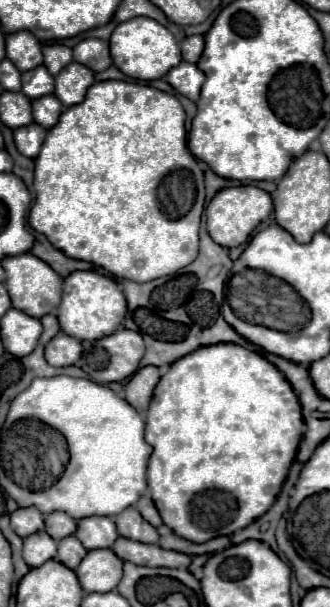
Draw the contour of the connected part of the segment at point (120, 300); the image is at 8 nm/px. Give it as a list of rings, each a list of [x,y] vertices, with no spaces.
[[[77,270],[77,272],[71,272],[63,280],[63,298],[55,314],[65,334],[77,340],[93,342],[97,338],[103,338],[105,334],[113,334],[117,326],[121,326],[125,312],[127,312],[125,296],[113,278],[93,272],[93,270],[85,270],[85,272]]]

